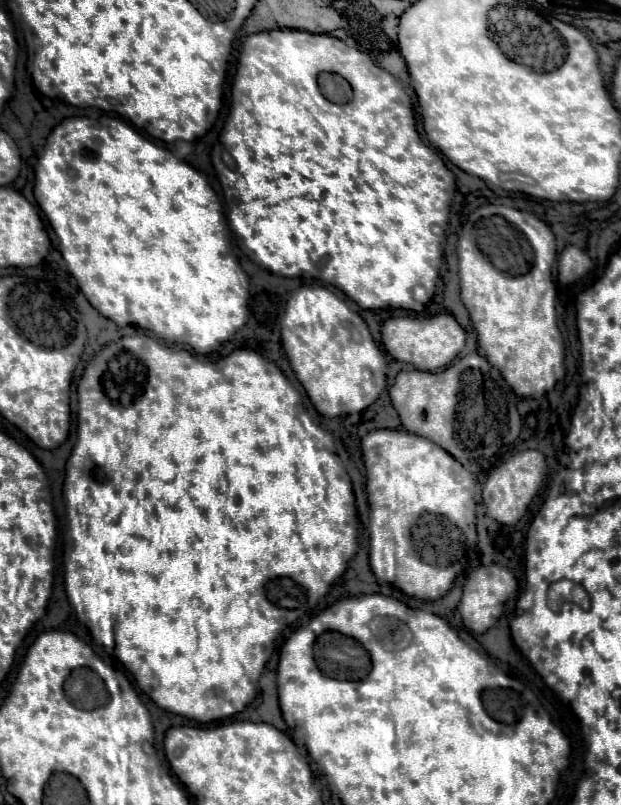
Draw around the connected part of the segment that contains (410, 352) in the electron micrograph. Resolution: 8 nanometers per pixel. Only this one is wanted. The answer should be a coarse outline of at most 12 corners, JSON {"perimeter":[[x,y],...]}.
{"perimeter":[[451,313],[391,317],[381,343],[419,371],[447,367],[465,347]]}

